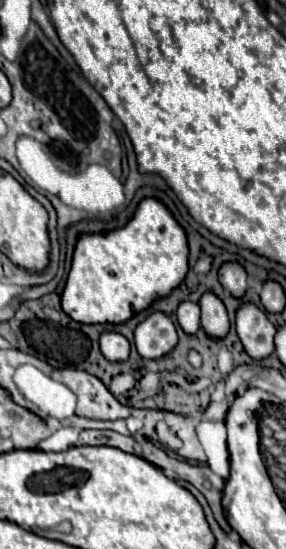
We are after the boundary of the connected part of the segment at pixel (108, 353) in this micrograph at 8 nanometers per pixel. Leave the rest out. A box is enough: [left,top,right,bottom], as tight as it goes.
[100,330,130,362]

